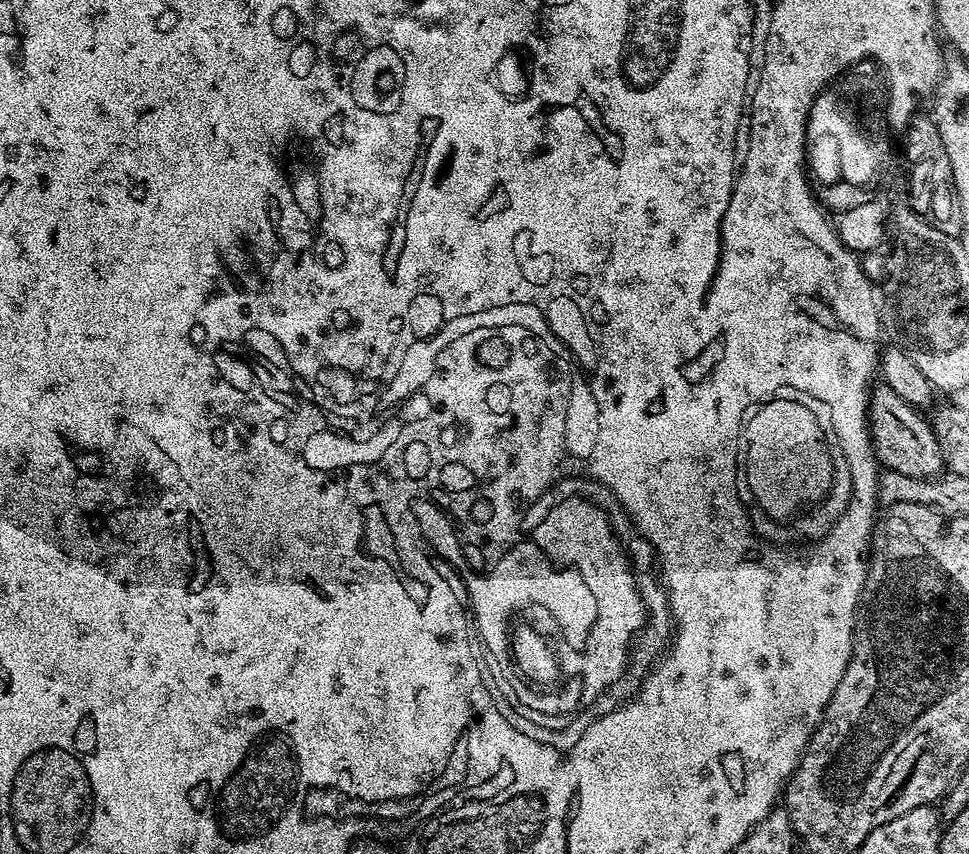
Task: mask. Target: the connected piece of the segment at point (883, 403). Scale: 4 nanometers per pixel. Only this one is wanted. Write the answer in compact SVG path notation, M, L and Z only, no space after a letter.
M880 382L871 389L868 402L868 430L877 461L887 471L926 480L941 475L946 467L933 425L920 416L923 415L911 404L898 398L898 394L894 394L894 390L890 390L888 384Z

